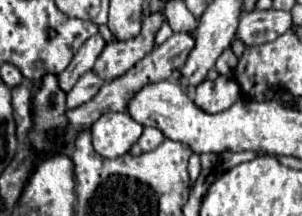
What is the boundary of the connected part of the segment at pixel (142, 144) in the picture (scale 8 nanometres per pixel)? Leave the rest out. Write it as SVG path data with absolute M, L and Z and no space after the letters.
M146 126L144 132L142 132L142 136L140 136L140 140L132 146L132 154L150 152L150 150L154 150L162 140L164 140L162 130L156 130L156 128L152 128L152 126Z

